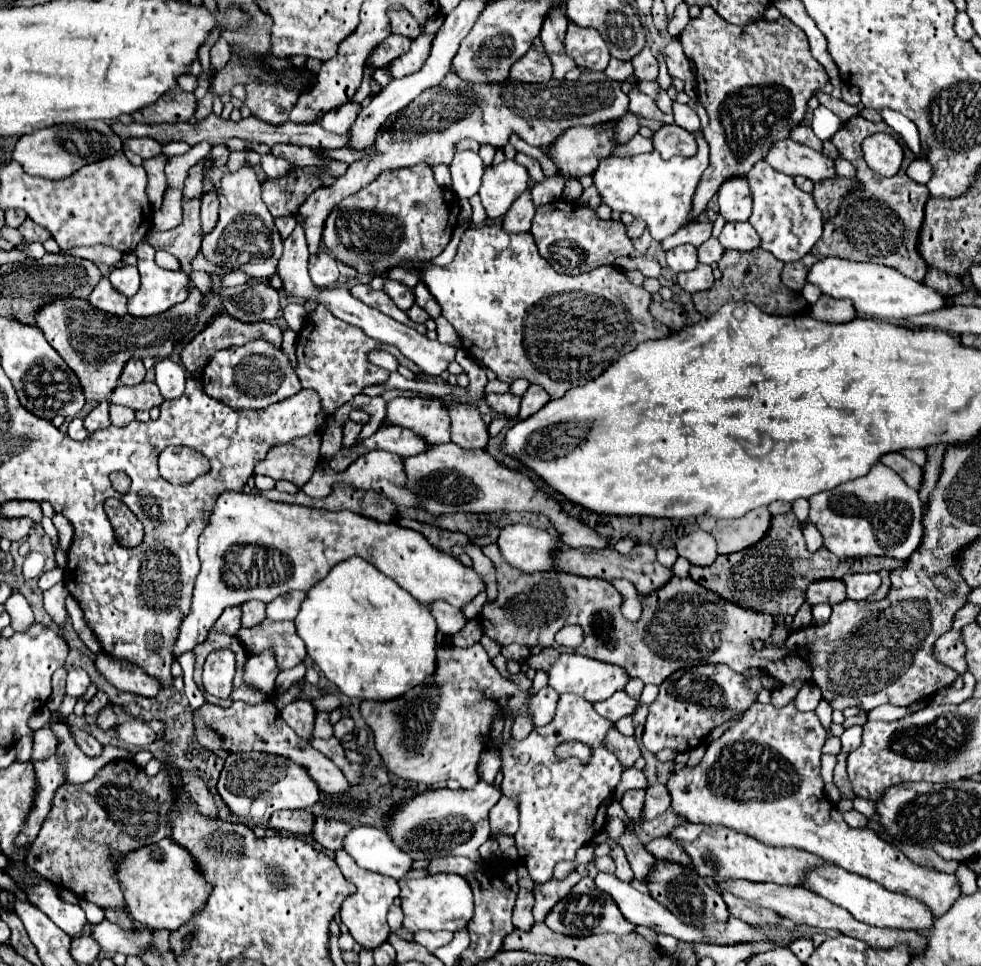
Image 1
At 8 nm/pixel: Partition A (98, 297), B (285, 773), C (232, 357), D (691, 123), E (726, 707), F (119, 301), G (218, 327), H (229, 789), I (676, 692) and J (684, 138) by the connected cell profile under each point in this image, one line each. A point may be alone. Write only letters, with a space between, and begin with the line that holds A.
A F
B H
C
D
E I
G
J

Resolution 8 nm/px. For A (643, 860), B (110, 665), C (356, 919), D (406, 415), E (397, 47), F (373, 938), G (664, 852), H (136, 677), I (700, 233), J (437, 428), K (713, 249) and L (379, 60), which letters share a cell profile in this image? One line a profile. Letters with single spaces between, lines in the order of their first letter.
A
B H
C F
D J
E L
G
I
K

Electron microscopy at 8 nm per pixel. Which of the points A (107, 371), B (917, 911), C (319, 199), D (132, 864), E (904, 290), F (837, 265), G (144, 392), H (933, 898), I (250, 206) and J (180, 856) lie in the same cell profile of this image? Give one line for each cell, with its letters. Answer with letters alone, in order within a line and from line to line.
A
B
C
D J
E F
G
H
I

